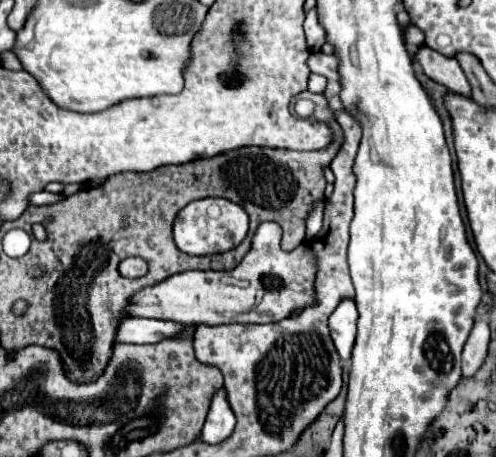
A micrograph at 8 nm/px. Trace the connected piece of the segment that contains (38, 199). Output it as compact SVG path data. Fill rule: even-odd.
M39 191L39 193L33 193L29 195L29 205L47 205L47 203L55 203L55 201L61 201L63 197L59 193L45 193L45 191Z

